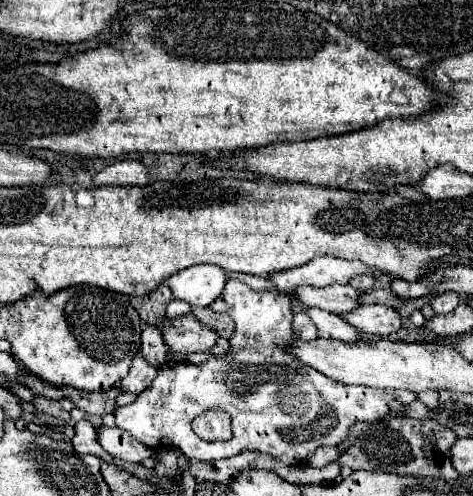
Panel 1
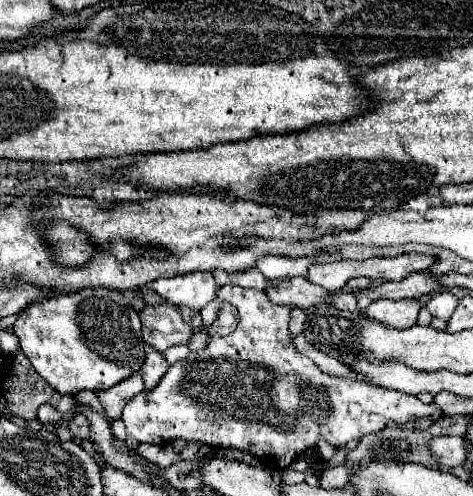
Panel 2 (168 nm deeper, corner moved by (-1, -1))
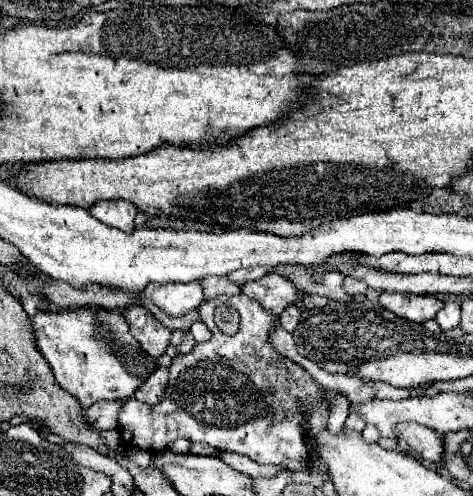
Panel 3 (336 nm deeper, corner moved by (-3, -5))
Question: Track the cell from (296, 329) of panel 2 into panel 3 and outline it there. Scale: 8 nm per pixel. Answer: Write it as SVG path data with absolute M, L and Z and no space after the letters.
M288 306L282 314L280 314L280 318L278 318L278 322L280 322L280 326L282 328L286 328L288 332L292 332L292 328L296 328L296 324L298 324L298 320L300 320L300 308L298 306Z

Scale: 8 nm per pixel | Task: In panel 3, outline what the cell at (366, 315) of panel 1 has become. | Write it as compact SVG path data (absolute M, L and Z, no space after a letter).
M382 292L380 304L400 318L422 324L436 318L436 312L444 306L444 300L440 300L438 296L408 296Z

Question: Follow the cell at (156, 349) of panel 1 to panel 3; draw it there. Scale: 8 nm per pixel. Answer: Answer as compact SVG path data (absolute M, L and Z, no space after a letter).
M158 368L134 394L136 400L148 404L148 406L156 406L160 404L160 400L164 398L168 386L168 368Z

